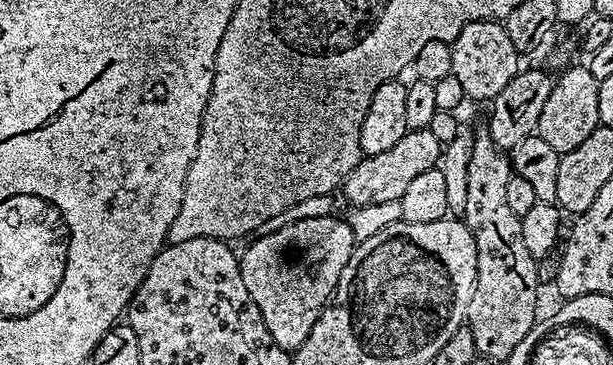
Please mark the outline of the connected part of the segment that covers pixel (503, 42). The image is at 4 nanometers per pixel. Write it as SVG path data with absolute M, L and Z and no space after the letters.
M485 19L467 23L459 36L453 39L450 47L451 73L458 79L470 101L491 102L521 69L521 55L507 36L504 25L497 20Z

